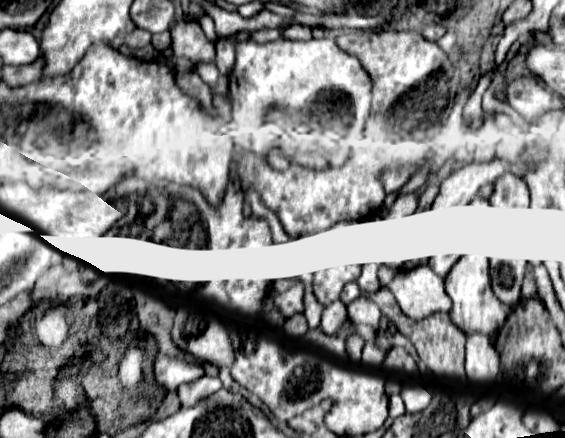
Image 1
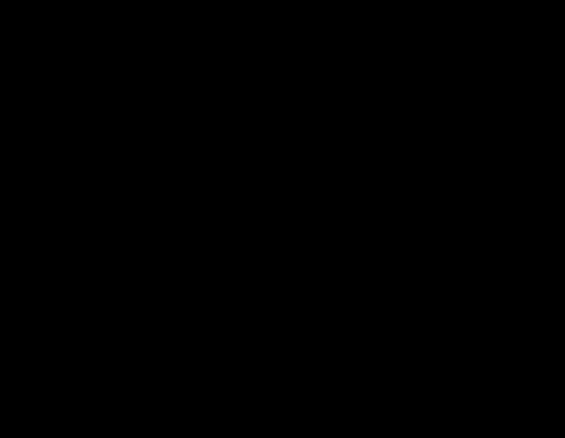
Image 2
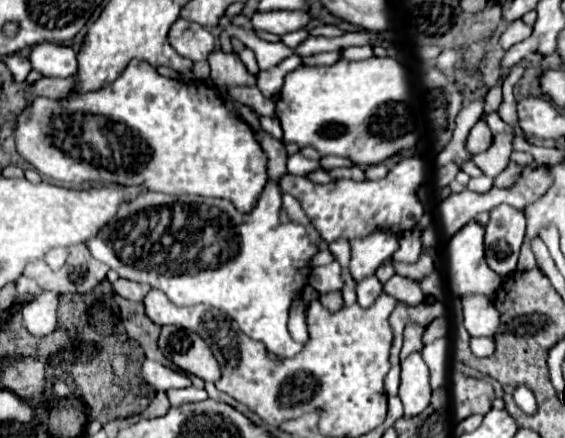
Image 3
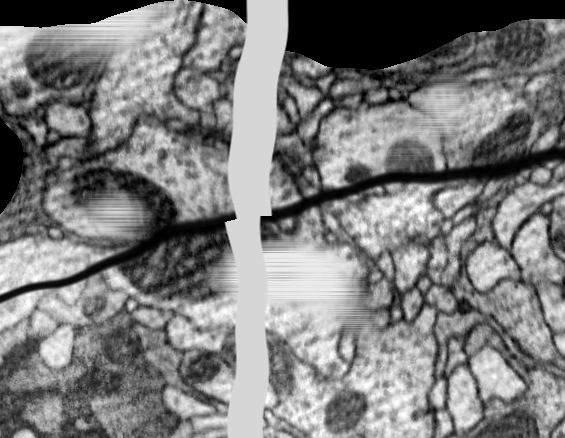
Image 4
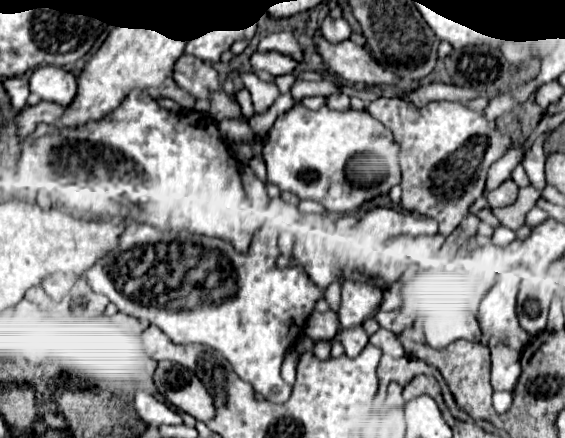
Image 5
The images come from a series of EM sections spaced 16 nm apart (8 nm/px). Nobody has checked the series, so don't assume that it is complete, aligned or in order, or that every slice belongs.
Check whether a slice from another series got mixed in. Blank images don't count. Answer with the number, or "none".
none

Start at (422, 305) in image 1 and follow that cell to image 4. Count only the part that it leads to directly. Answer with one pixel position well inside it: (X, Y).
(488, 263)

